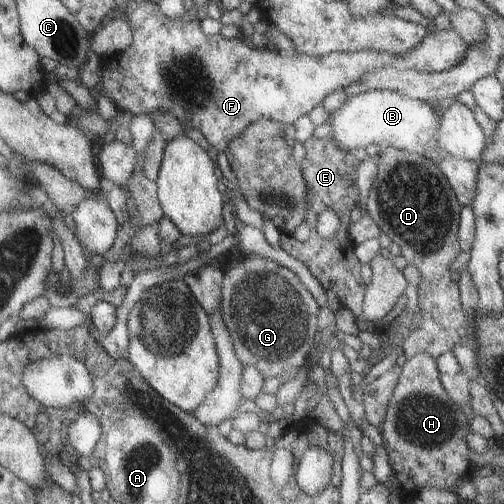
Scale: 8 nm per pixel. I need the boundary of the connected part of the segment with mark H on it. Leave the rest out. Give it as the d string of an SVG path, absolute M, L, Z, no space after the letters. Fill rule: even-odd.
M423 352L405 361L391 394L378 432L388 457L390 482L401 502L413 498L423 486L452 490L467 477L469 448L464 436L467 420L445 394L438 378L436 360Z

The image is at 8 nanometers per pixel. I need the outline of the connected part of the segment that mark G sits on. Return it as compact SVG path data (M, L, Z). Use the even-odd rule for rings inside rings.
M250 253L243 257L239 264L229 268L222 275L218 306L235 358L242 366L253 366L263 379L280 377L282 384L283 380L291 379L315 345L318 330L316 315L320 307L291 270L277 265L270 259Z

